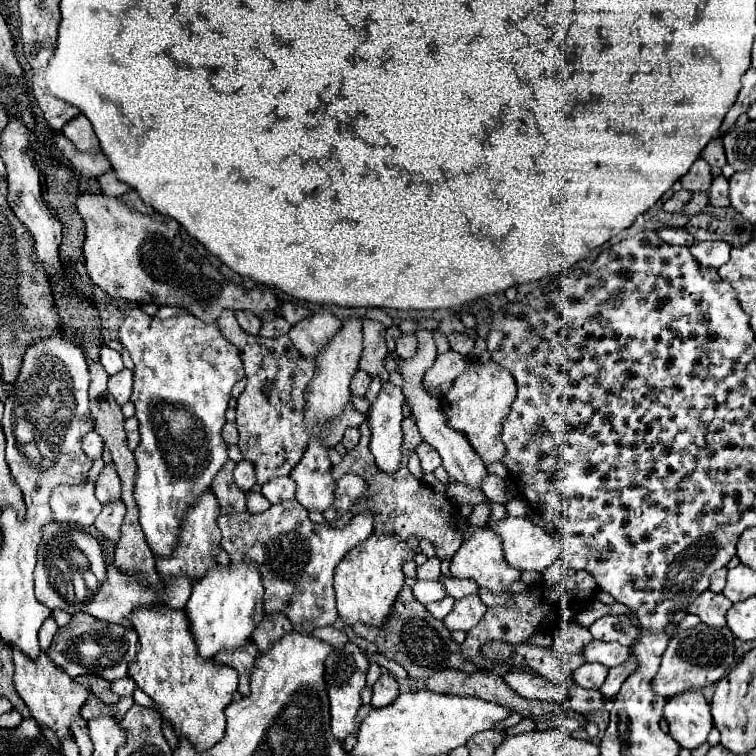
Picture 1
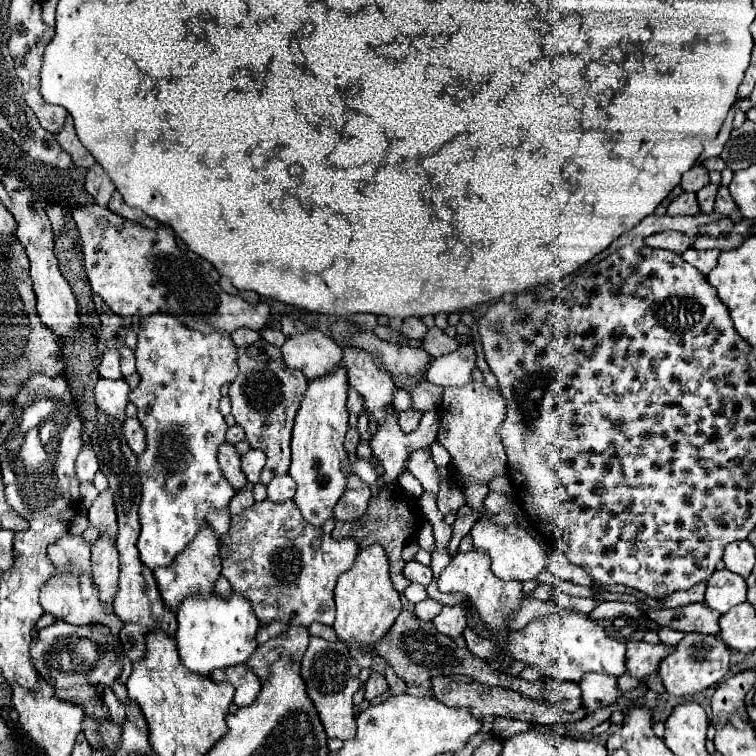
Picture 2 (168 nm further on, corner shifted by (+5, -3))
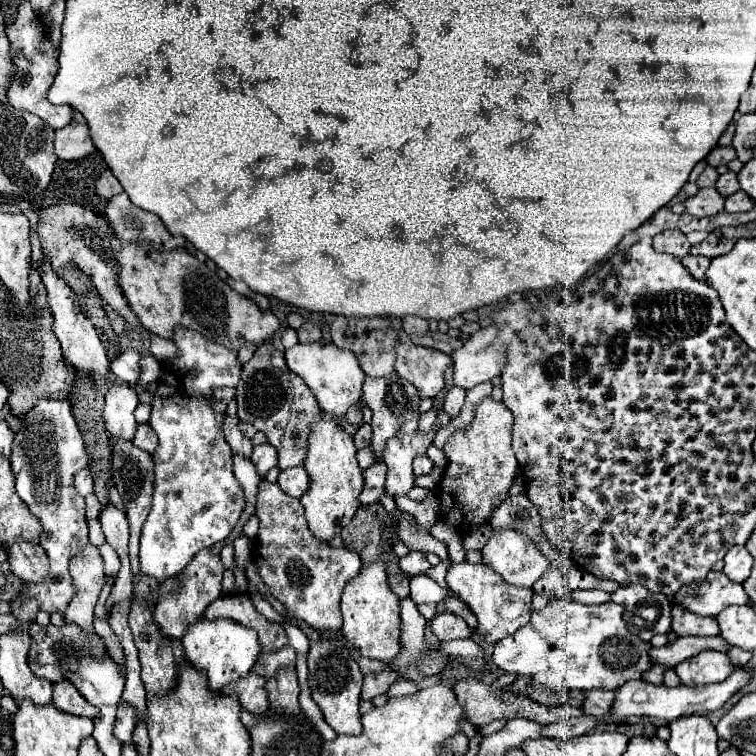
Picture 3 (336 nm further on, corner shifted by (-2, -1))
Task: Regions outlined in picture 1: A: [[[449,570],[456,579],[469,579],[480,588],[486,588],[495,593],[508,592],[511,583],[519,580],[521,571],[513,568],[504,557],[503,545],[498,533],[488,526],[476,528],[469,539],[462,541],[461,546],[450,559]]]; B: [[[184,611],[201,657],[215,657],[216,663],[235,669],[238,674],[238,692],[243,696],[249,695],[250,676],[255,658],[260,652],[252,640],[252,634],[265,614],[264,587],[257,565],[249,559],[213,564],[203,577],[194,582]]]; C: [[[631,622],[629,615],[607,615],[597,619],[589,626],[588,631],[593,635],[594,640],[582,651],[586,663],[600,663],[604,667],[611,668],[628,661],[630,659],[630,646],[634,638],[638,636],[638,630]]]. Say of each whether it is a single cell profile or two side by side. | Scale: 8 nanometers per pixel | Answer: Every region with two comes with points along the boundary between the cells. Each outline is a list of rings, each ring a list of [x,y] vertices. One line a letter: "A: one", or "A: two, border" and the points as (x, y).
A: one
B: two, border (251, 640), (249, 639), (244, 644), (231, 650), (220, 651), (214, 656)
C: two, border (594, 640), (616, 641), (629, 646)

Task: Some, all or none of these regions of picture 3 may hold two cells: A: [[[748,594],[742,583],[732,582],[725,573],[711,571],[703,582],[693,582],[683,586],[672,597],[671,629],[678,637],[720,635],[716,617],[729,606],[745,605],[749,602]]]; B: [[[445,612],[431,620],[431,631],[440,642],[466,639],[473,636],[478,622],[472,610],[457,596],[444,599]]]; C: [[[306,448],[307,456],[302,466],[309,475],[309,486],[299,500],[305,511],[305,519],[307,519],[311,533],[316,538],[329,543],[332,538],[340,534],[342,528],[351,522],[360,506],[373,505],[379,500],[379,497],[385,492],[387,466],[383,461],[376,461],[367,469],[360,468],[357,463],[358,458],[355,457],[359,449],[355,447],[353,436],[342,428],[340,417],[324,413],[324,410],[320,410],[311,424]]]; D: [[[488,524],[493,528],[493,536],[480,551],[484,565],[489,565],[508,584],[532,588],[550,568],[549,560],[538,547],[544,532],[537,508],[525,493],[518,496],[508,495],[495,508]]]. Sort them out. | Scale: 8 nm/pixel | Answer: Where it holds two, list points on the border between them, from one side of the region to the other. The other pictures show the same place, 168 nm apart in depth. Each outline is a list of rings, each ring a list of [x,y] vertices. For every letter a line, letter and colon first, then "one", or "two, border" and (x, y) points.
A: two, border (673, 604), (680, 604), (693, 613), (715, 617)
B: two, border (446, 611), (456, 613), (472, 631)
C: two, border (363, 469), (362, 489), (357, 496), (360, 505)
D: two, border (493, 529), (516, 529), (524, 533), (537, 545)

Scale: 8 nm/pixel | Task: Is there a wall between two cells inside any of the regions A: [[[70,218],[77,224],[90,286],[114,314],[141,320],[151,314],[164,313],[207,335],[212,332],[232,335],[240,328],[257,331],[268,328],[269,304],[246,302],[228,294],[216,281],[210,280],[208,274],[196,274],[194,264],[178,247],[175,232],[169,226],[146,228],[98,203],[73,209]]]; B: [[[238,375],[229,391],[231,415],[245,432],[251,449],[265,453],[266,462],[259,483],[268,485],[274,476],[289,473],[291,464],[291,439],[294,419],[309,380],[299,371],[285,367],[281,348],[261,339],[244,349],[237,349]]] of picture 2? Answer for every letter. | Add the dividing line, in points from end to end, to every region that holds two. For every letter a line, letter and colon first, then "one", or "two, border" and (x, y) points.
A: one
B: one

